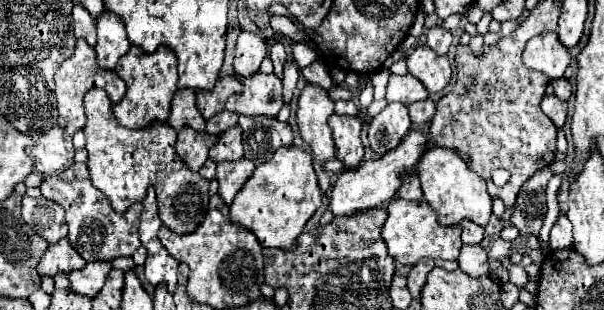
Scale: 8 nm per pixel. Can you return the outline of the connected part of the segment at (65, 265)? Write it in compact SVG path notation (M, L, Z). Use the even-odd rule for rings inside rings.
M64 237L62 241L48 245L46 253L42 255L42 259L38 263L38 273L54 277L58 271L68 273L78 267L82 269L82 265L86 265L86 261L76 253L74 247L70 247L70 241Z

